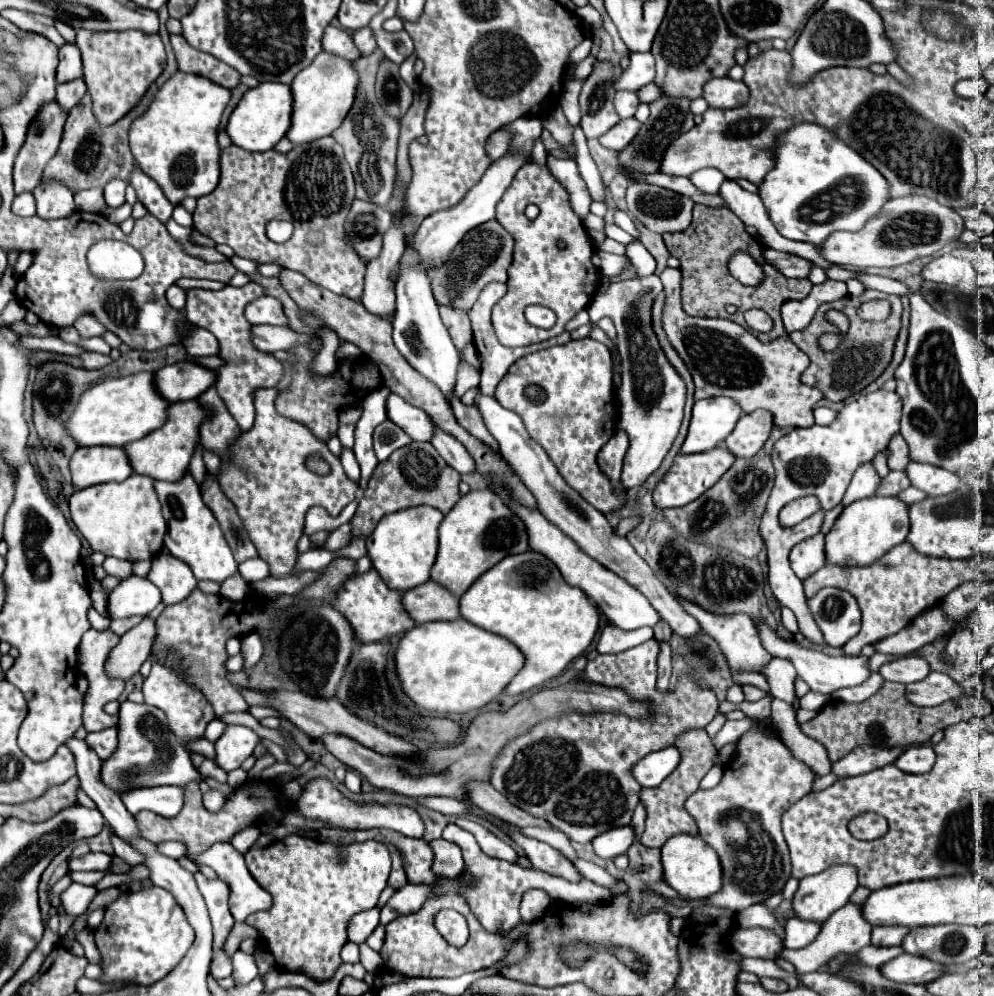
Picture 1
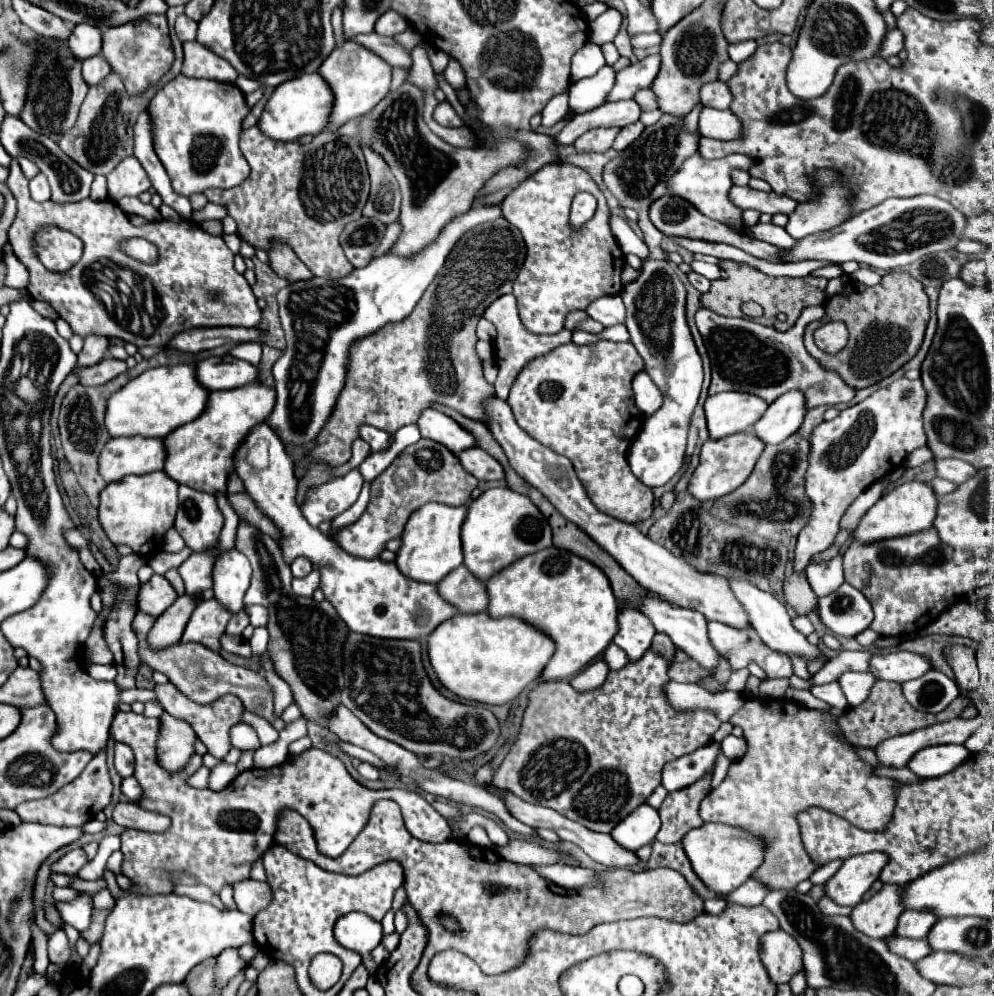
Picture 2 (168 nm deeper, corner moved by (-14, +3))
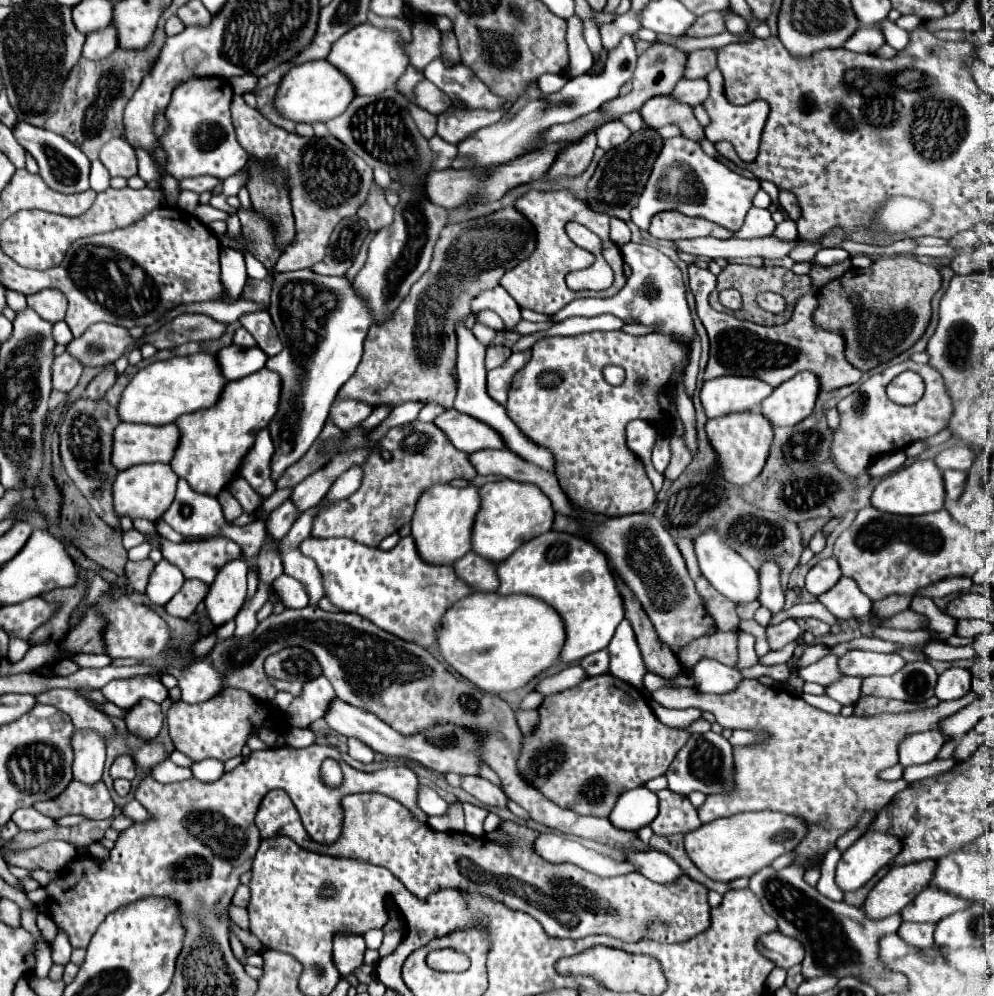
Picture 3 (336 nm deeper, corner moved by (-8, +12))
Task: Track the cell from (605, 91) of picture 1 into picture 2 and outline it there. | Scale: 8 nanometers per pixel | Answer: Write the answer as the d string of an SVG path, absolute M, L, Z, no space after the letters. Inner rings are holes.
M592 128L590 132L586 132L586 136L578 138L574 146L578 152L604 152L612 148L612 142L618 132L620 128Z

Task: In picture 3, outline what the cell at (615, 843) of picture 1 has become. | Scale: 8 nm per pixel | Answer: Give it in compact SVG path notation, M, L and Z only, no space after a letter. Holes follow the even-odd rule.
M646 787L630 789L620 795L610 819L612 825L626 831L638 831L650 825L658 815L658 797Z

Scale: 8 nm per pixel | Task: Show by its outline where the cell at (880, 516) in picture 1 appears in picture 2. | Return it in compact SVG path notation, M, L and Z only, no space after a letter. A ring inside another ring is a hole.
M906 482L896 488L892 488L886 496L878 500L858 522L858 526L852 532L852 540L858 544L874 544L878 540L886 538L898 538L898 536L910 536L914 532L922 532L932 526L936 516L936 494L930 488L930 484L922 482Z

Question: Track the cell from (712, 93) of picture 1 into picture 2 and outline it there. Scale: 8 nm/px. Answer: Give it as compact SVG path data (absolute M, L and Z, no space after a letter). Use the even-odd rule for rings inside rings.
M722 80L708 82L700 90L700 102L704 106L712 106L712 108L720 108L720 110L726 110L732 104L732 96L734 94L730 92L730 86Z

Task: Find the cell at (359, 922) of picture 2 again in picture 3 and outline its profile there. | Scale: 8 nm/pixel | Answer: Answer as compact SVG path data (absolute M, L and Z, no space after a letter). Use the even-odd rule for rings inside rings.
M340 935L334 939L334 951L332 951L332 961L336 971L346 977L350 975L356 967L362 965L366 951L366 943L360 935Z

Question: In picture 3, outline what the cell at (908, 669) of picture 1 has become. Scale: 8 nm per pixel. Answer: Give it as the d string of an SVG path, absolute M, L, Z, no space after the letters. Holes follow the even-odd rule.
M848 651L842 657L838 657L840 673L842 675L854 675L854 677L866 677L860 673L882 673L882 675L894 675L900 667L906 665L906 661L898 653L872 653L872 651Z

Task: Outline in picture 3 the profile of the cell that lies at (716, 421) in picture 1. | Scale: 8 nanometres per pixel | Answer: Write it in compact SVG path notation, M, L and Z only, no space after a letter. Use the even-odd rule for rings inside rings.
M724 375L706 381L700 391L700 399L706 415L712 419L728 413L756 411L772 391L774 389L762 379Z

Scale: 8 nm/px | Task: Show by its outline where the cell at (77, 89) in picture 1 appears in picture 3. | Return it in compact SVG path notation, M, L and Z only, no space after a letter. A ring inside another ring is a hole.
M110 23L108 27L88 33L86 35L86 43L84 43L84 51L82 55L86 59L104 59L108 57L114 49L118 47L118 35L116 35L116 25Z

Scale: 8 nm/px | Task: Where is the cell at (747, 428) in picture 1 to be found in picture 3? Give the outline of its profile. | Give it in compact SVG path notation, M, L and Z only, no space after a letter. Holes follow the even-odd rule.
M800 371L762 401L762 413L774 427L796 425L812 413L818 393L818 377L812 371Z

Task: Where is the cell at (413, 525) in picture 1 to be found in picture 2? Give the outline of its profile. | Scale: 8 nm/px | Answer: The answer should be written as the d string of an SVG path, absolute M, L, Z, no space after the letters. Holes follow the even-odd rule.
M430 502L410 520L406 522L406 532L402 532L400 540L400 550L396 552L396 564L398 570L404 576L410 576L420 582L430 582L438 584L448 572L458 568L462 564L462 544L460 544L460 524L466 518L466 506L448 506L448 504L438 504Z

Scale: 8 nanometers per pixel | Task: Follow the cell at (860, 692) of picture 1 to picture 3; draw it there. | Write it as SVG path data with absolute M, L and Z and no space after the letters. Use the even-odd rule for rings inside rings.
M826 655L826 657L822 657L822 659L818 659L816 663L812 663L812 665L808 665L808 667L800 667L800 677L804 679L804 681L812 681L812 683L820 683L820 685L830 685L830 683L834 683L836 679L840 679L842 677L842 673L840 673L840 669L838 669L838 657L834 657L834 655Z

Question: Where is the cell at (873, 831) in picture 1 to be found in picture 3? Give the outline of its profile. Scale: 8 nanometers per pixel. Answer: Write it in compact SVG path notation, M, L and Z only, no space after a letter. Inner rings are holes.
M744 679L740 687L734 693L726 695L710 695L710 693L696 693L694 689L682 687L682 689L672 689L672 687L660 687L652 691L652 699L658 705L670 707L670 709L688 709L688 707L698 707L702 711L710 711L716 717L716 723L720 723L724 729L752 729L752 731L768 731L770 739L764 745L758 747L734 747L734 763L736 763L736 787L732 793L726 795L708 795L706 803L698 809L700 821L708 823L720 817L730 817L740 811L780 811L788 815L798 815L808 821L808 835L796 847L794 851L798 853L796 863L824 855L838 837L842 837L848 829L856 825L860 815L868 811L880 811L884 809L896 793L908 787L908 781L880 781L878 773L882 769L888 769L898 763L898 743L916 731L934 731L940 727L940 723L960 711L962 707L970 705L978 695L970 691L962 699L956 701L942 701L940 705L932 709L920 709L920 711L910 711L910 713L880 713L874 717L842 717L842 715L830 715L824 711L818 711L816 707L808 705L804 699L794 697L794 693L778 687L766 687L756 679Z

